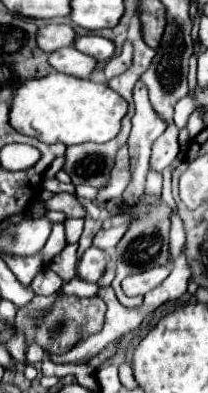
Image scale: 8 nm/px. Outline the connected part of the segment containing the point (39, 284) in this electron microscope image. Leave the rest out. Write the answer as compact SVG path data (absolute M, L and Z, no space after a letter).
M46 268L46 270L40 270L40 272L34 276L30 288L32 288L36 294L50 296L50 294L56 294L56 292L62 288L62 284L64 284L62 278L60 278L58 274L54 274L50 268Z

